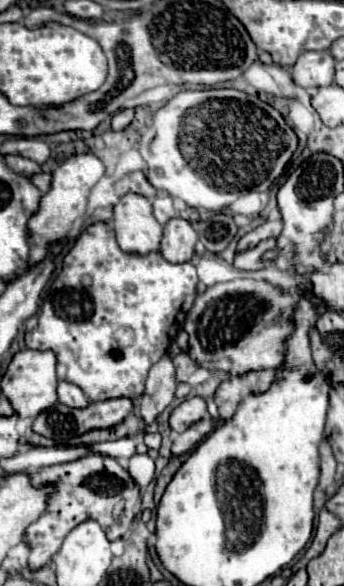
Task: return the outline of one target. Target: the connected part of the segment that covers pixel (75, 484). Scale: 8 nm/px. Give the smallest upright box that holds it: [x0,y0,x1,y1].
[25,454,140,569]

